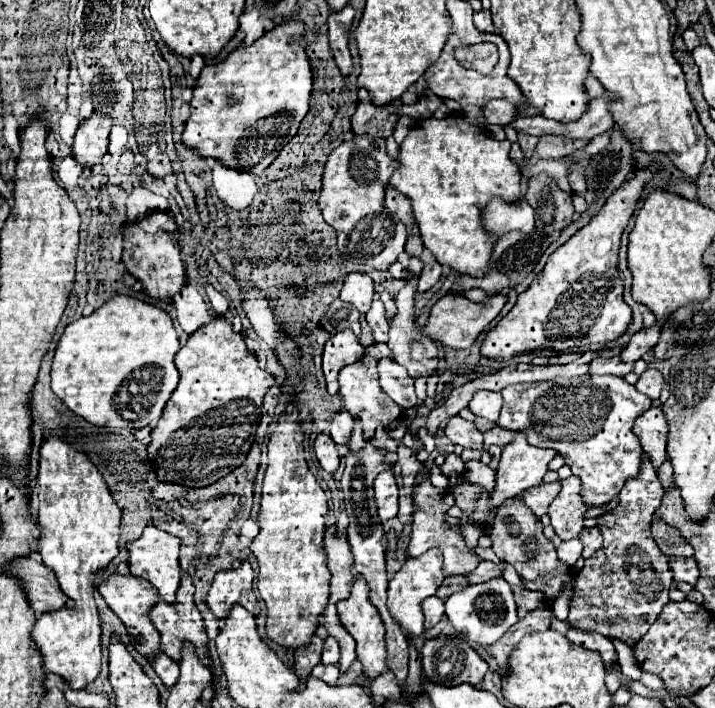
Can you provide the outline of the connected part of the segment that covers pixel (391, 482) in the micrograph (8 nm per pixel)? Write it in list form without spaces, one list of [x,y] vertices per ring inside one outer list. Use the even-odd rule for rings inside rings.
[[[383,471],[375,483],[375,503],[377,503],[377,513],[381,519],[393,519],[397,517],[397,485],[395,485],[395,477],[391,471]]]

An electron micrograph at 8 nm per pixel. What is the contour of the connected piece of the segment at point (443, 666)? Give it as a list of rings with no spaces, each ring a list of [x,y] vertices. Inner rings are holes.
[[[441,635],[441,637],[425,641],[425,645],[421,649],[421,655],[425,659],[425,669],[423,669],[425,679],[431,681],[431,683],[445,685],[445,687],[455,687],[459,683],[477,685],[477,683],[481,683],[481,679],[485,677],[485,673],[489,669],[487,663],[477,655],[477,651],[473,647],[469,647],[465,641],[457,639],[457,637]]]

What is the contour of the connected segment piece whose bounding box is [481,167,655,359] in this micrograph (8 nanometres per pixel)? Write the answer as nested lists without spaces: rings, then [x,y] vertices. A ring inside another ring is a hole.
[[[655,167],[637,171],[599,211],[597,219],[589,221],[583,229],[579,229],[565,245],[561,245],[547,261],[545,269],[535,277],[531,287],[519,295],[517,305],[487,333],[487,337],[481,343],[481,357],[489,359],[511,359],[521,353],[531,353],[537,349],[553,349],[553,351],[567,351],[567,349],[579,349],[583,345],[591,343],[611,343],[619,339],[627,325],[631,323],[631,309],[623,301],[623,281],[617,279],[617,253],[619,253],[619,241],[621,233],[625,231],[635,205],[641,197],[643,185],[651,179],[655,173]]]

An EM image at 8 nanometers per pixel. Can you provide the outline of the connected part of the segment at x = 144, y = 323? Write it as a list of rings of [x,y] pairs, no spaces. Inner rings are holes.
[[[115,295],[89,317],[81,317],[65,327],[59,339],[53,369],[51,391],[79,417],[97,427],[143,427],[143,423],[155,423],[159,411],[163,411],[171,393],[179,383],[179,371],[173,363],[179,351],[179,339],[173,319],[135,297]],[[139,371],[139,403],[143,403],[143,415],[139,423],[127,423],[119,411],[115,411],[115,395],[119,387]]]

